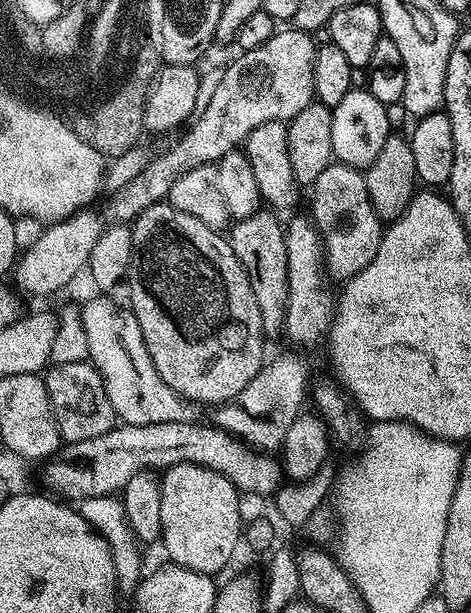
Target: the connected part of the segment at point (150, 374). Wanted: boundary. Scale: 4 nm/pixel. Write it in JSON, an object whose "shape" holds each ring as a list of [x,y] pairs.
{"shape":[[[95,295],[88,305],[82,306],[85,335],[89,335],[89,361],[96,369],[105,371],[109,403],[116,418],[124,425],[153,425],[177,423],[195,417],[196,406],[184,401],[157,375],[153,359],[145,347],[141,327],[126,304],[118,305],[111,295]]]}

